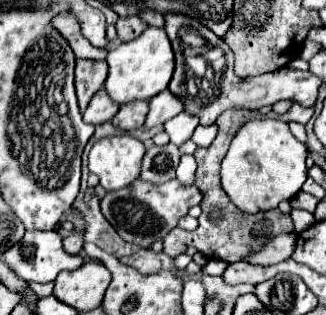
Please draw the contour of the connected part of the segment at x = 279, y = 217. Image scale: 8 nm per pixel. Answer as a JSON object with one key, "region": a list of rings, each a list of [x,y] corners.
{"region":[[[229,108],[225,110],[219,118],[217,118],[217,138],[213,140],[213,144],[209,148],[197,148],[193,152],[195,160],[197,160],[197,172],[195,172],[195,186],[203,192],[203,200],[201,200],[201,216],[199,216],[199,226],[197,230],[191,232],[181,230],[178,226],[175,230],[167,233],[167,238],[163,241],[163,252],[171,258],[175,258],[175,254],[185,254],[185,246],[195,246],[201,254],[209,254],[213,258],[221,258],[225,262],[239,262],[243,256],[251,254],[253,250],[259,250],[263,246],[263,242],[267,242],[269,238],[277,236],[279,232],[293,232],[293,222],[289,214],[283,214],[281,210],[267,210],[267,212],[257,212],[257,214],[247,214],[241,212],[237,206],[231,204],[229,196],[225,194],[225,190],[221,188],[221,176],[219,176],[219,168],[221,168],[221,160],[227,154],[229,142],[231,138],[239,132],[239,128],[253,120],[259,118],[259,112],[251,112],[245,108]]]}

